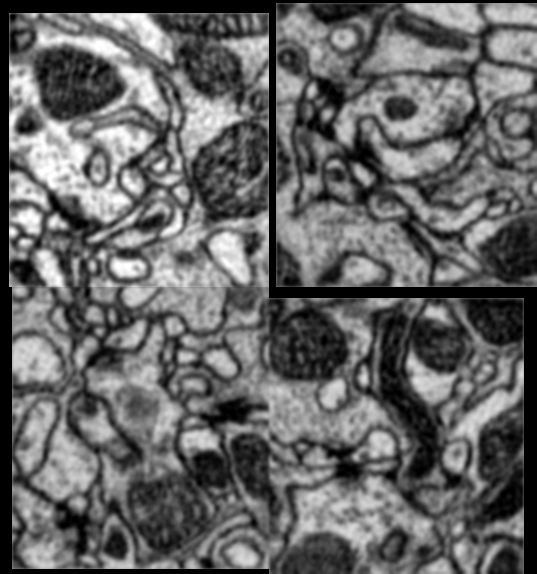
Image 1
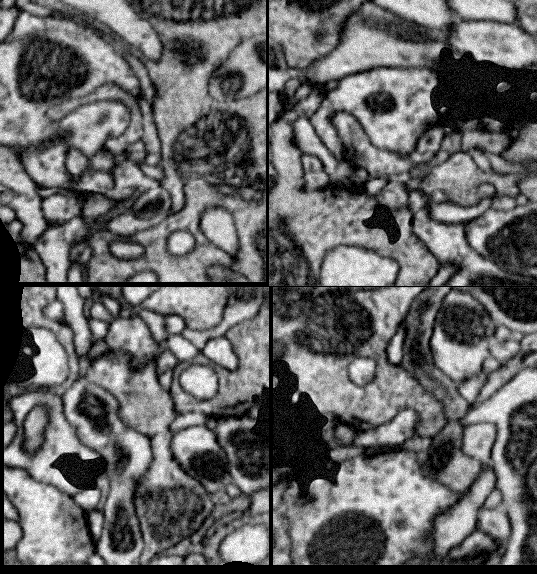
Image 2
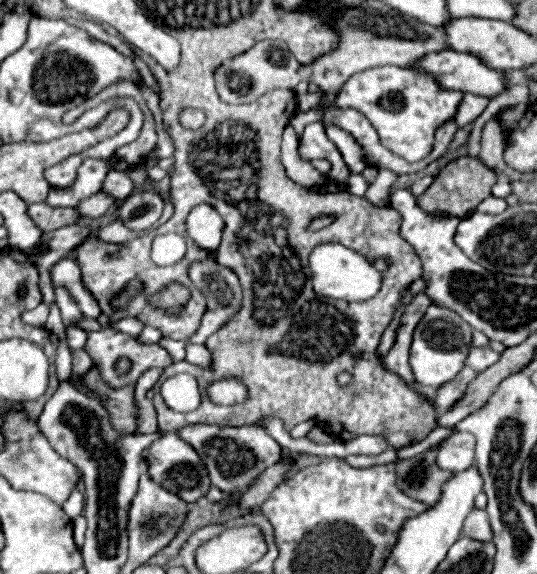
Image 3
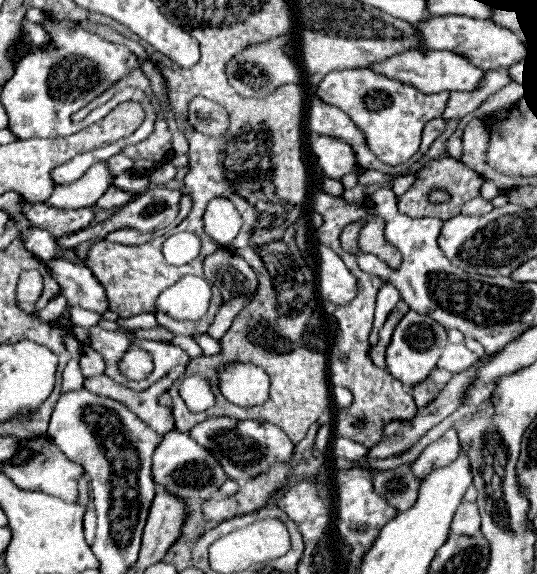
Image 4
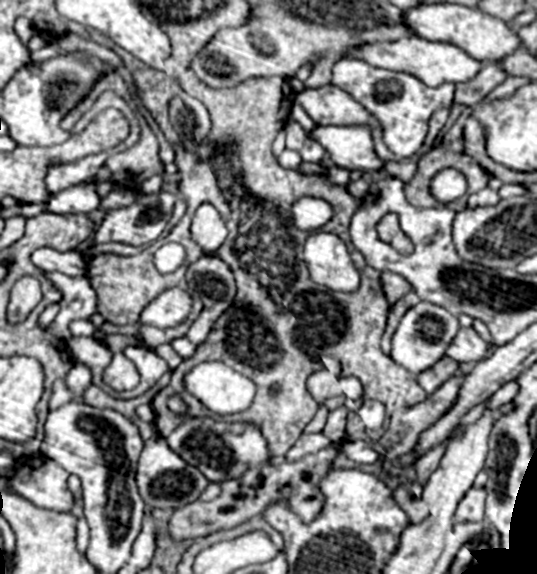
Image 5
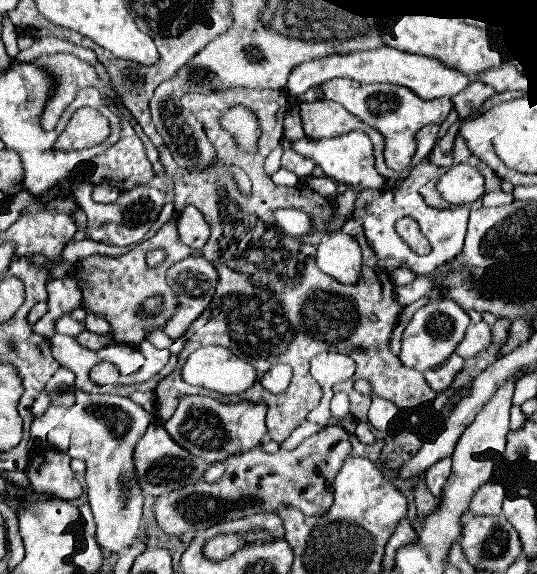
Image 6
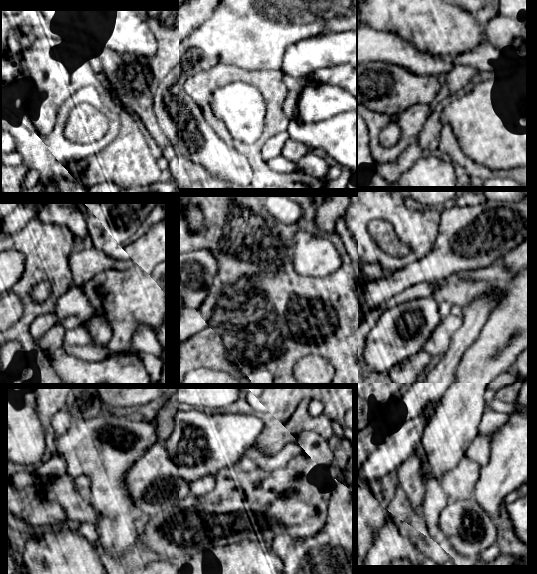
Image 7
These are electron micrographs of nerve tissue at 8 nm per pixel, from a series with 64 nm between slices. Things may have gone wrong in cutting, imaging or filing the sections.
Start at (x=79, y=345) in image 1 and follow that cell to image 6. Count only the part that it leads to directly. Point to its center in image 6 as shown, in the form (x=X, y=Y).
(x=102, y=429)

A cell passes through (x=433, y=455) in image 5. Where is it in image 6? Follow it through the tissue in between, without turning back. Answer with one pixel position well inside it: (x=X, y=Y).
(x=438, y=475)

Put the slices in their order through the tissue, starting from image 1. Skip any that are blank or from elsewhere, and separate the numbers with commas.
1, 2, 3, 4, 5, 6, 7

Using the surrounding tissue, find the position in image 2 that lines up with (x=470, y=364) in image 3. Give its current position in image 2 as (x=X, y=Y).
(x=486, y=354)

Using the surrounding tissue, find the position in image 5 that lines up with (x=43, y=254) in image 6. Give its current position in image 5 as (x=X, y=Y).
(x=58, y=254)

